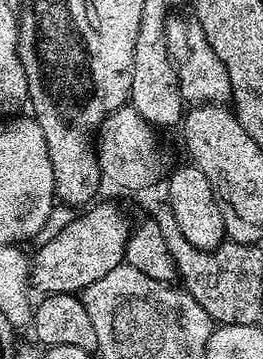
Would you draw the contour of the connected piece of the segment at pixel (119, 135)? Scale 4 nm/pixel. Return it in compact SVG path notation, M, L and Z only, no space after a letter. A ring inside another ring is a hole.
M125 106L114 110L98 129L95 137L96 157L105 181L117 184L128 192L148 188L156 180L156 136L153 125L147 124L135 108Z

